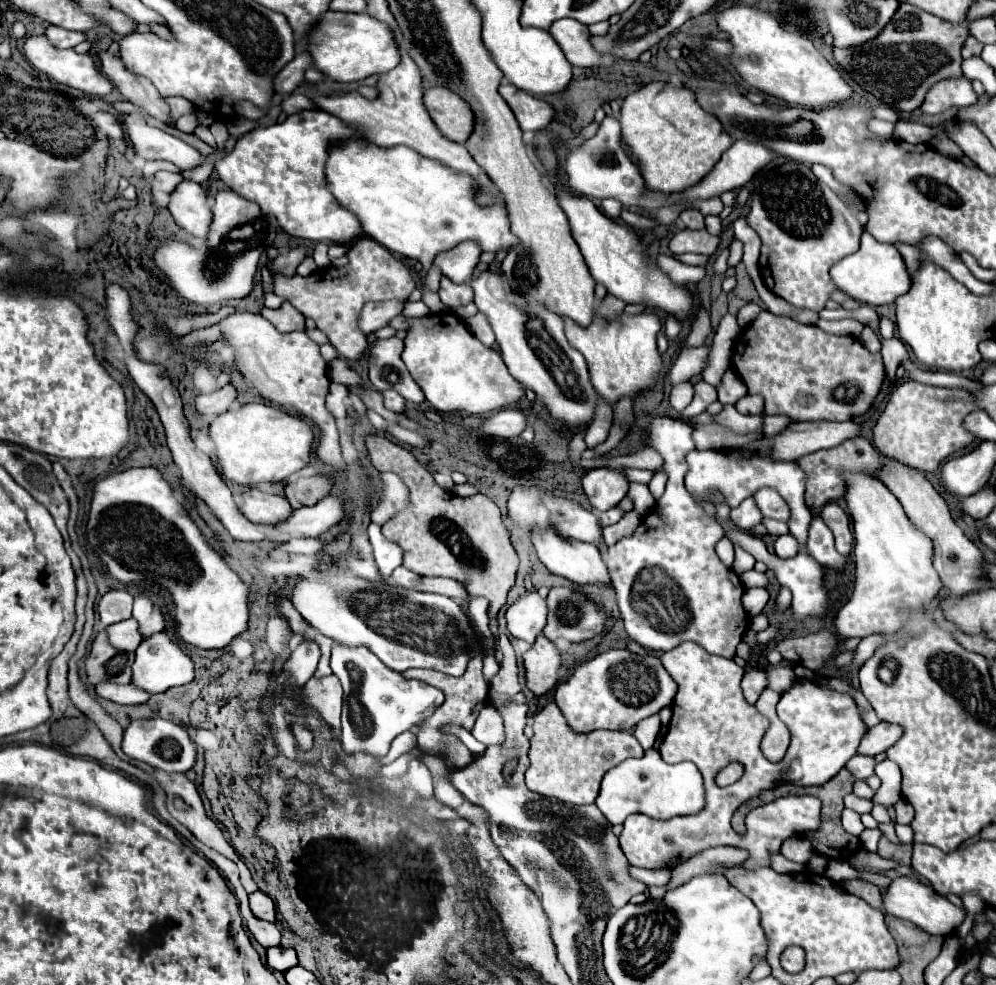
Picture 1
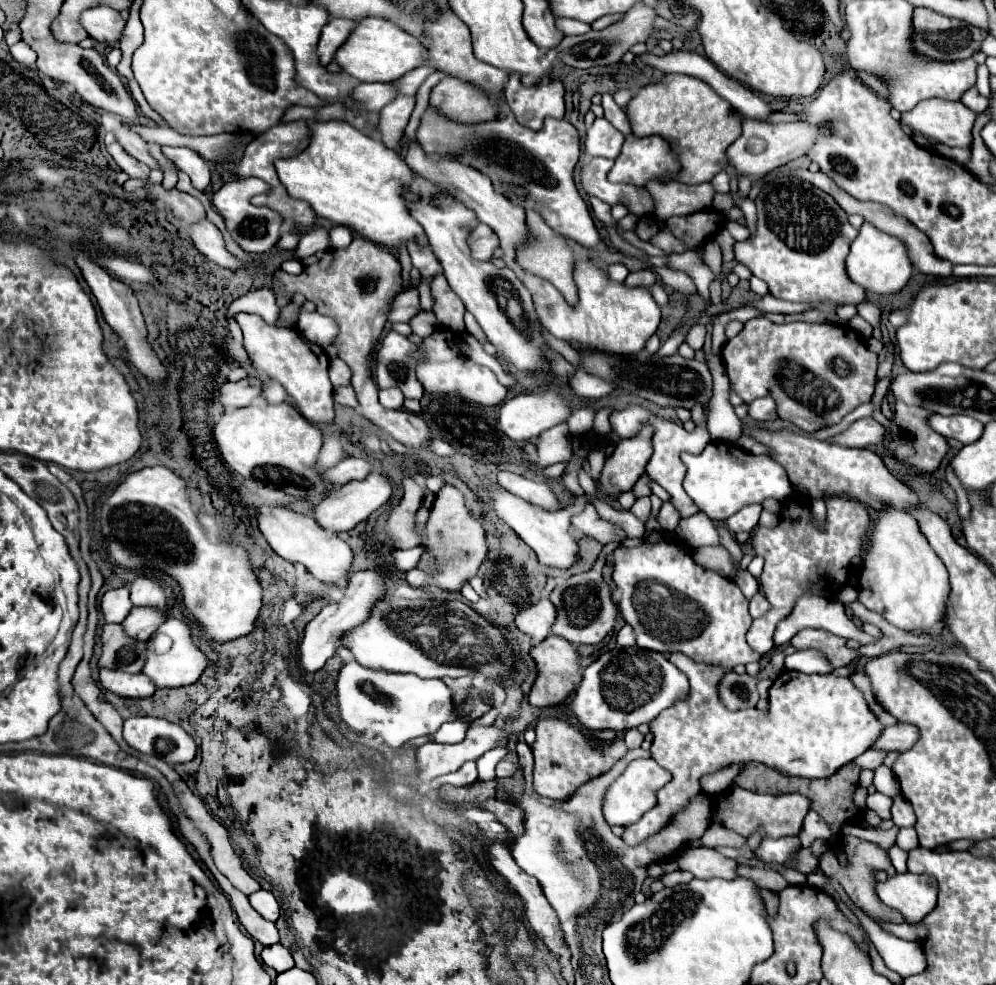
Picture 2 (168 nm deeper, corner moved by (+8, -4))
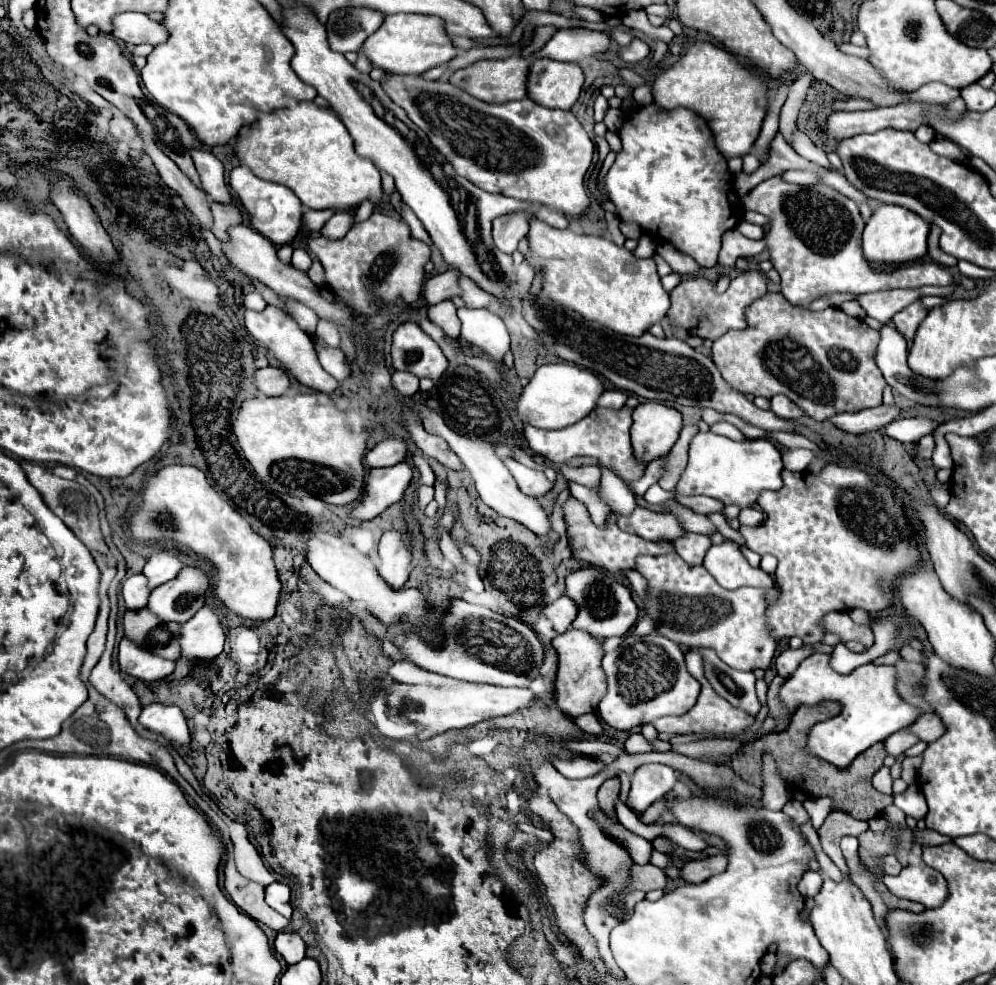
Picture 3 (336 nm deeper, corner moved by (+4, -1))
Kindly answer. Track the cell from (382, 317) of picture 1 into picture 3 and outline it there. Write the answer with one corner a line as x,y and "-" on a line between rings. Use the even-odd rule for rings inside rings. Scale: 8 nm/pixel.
448,269
446,273
440,273
440,275
434,275
432,279
428,279
424,283
424,293
422,293
424,299
428,301
428,305
436,305
444,299
460,295
462,289
458,285
458,279
460,279
458,269

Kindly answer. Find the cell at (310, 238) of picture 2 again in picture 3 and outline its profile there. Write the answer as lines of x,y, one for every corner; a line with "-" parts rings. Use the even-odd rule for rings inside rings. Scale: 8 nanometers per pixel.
338,211
324,227
322,227
322,235
336,239
346,235
354,225
354,213
352,211

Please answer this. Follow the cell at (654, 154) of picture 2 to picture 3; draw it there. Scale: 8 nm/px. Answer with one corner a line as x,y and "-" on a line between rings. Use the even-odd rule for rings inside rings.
652,105
636,107
624,115
624,123
618,129
622,139
622,151
618,153
614,165
608,169
604,185
610,201
616,205
622,221
638,223
646,233
656,235
656,239
672,243
682,253
690,255
702,267
714,267
718,261
720,239
728,229
734,229
742,219
742,203
732,187
732,173
726,159
716,149
714,135
708,123
690,109
662,109

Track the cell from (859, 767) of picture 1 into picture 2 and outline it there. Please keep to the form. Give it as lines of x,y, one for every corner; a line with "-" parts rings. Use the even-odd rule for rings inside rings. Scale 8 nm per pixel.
870,748
870,750
866,750
864,754
860,754
860,756
854,760
854,764
856,764
860,770
864,770
864,768
874,770
874,768
878,768
878,766
882,764
884,756
886,756
886,752
880,752
880,750

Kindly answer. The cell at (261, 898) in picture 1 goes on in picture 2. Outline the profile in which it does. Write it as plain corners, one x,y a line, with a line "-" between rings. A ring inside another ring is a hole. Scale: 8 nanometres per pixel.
258,890
258,892
250,894
248,900
250,900
252,908
254,908
264,920
270,920
270,922
276,922
276,920
278,920
278,916
280,916
278,910
280,910
280,906
278,906
278,902
276,902
276,898
274,898
272,892
268,892
268,890

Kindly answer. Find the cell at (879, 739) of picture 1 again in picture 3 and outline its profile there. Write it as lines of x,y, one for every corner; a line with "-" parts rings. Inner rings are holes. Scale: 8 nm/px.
928,711
922,717
918,717
918,721
912,723
908,729
914,731
914,735
920,735
920,739
926,741
926,743
932,743
934,739
940,739
946,731
942,719
934,711

